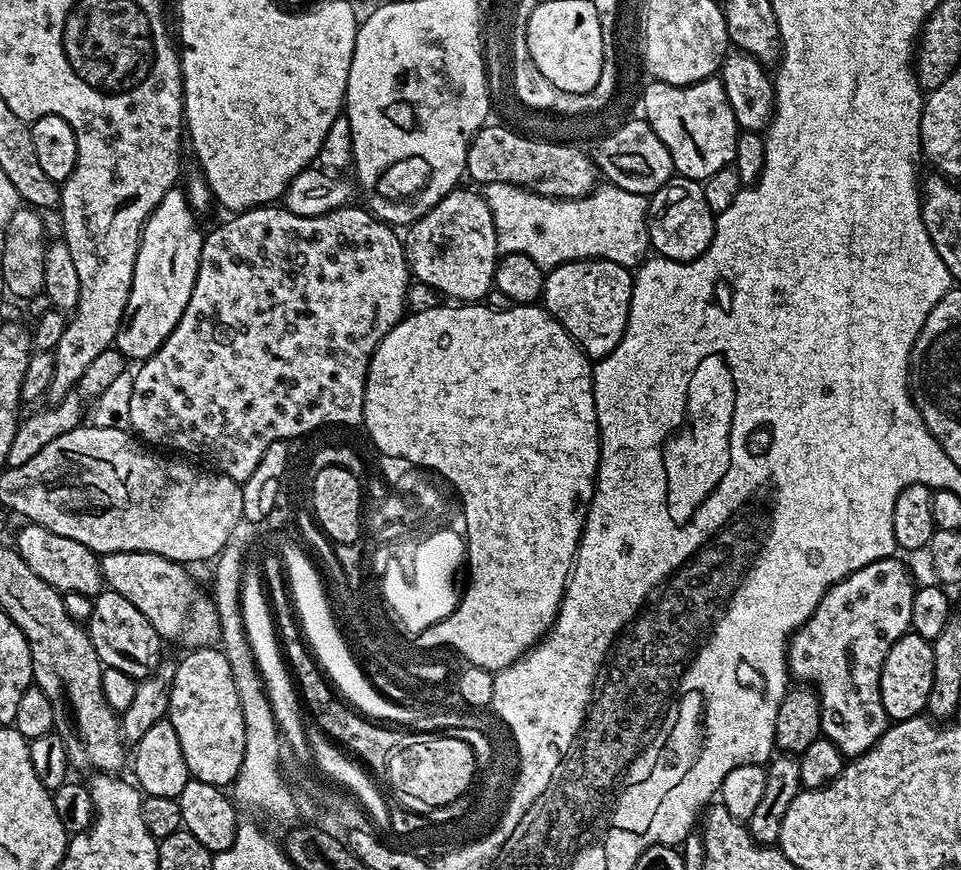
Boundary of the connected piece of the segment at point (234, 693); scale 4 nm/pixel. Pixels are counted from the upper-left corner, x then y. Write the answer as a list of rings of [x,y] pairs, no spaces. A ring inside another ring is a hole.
[[[219,647],[194,648],[184,655],[188,656],[182,657],[176,664],[166,719],[178,734],[178,743],[182,746],[182,758],[186,758],[189,777],[224,788],[235,781],[246,750],[246,726],[242,718],[242,702],[238,702],[238,686],[234,686],[230,662],[226,662],[226,654]]]

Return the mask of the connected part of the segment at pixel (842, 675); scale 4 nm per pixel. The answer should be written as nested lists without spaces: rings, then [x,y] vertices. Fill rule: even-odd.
[[[887,556],[881,560],[854,570],[842,578],[822,598],[809,620],[792,633],[788,642],[788,670],[797,681],[811,686],[820,697],[820,730],[823,739],[834,742],[846,758],[861,756],[870,750],[882,738],[890,726],[886,710],[882,706],[880,693],[880,675],[886,654],[890,646],[905,636],[912,627],[910,606],[914,606],[914,594],[917,585],[912,584],[912,576],[906,565],[896,556]]]

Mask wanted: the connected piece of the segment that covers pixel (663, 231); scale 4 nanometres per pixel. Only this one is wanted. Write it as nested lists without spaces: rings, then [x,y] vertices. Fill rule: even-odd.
[[[676,174],[652,193],[648,202],[648,243],[659,255],[668,260],[696,260],[712,246],[715,233],[716,216],[706,206],[701,181]]]

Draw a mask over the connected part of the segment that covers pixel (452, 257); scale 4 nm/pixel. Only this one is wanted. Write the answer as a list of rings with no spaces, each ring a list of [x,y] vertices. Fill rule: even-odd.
[[[457,186],[443,196],[428,213],[407,229],[404,253],[411,275],[452,302],[480,302],[496,279],[496,231],[490,206],[471,187]]]

